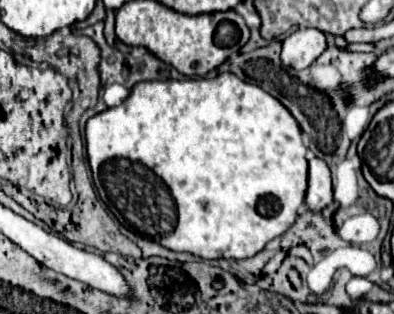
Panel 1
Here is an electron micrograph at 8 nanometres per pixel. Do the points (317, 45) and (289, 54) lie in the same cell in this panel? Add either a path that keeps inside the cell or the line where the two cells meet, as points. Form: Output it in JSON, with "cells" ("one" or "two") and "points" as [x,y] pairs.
{"cells":"one","points":[[311,48]]}

